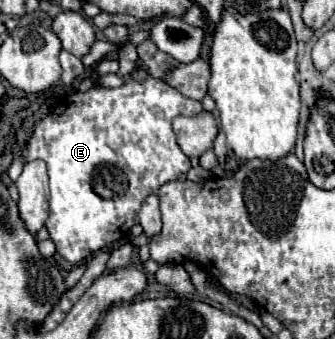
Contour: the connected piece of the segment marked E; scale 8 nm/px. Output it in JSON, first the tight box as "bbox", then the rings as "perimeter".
{"bbox":[21,76,201,264],"perimeter":[[[147,76],[141,82],[129,78],[119,88],[93,86],[87,92],[75,92],[65,104],[43,116],[31,130],[21,158],[25,164],[33,160],[43,160],[47,164],[51,216],[45,226],[57,248],[57,254],[71,264],[79,264],[99,252],[99,248],[105,248],[125,236],[139,222],[137,212],[143,200],[151,194],[157,194],[165,182],[177,180],[191,168],[189,158],[177,146],[171,122],[177,116],[195,116],[201,112],[201,102],[191,100],[179,94],[179,90],[173,86]]]}

